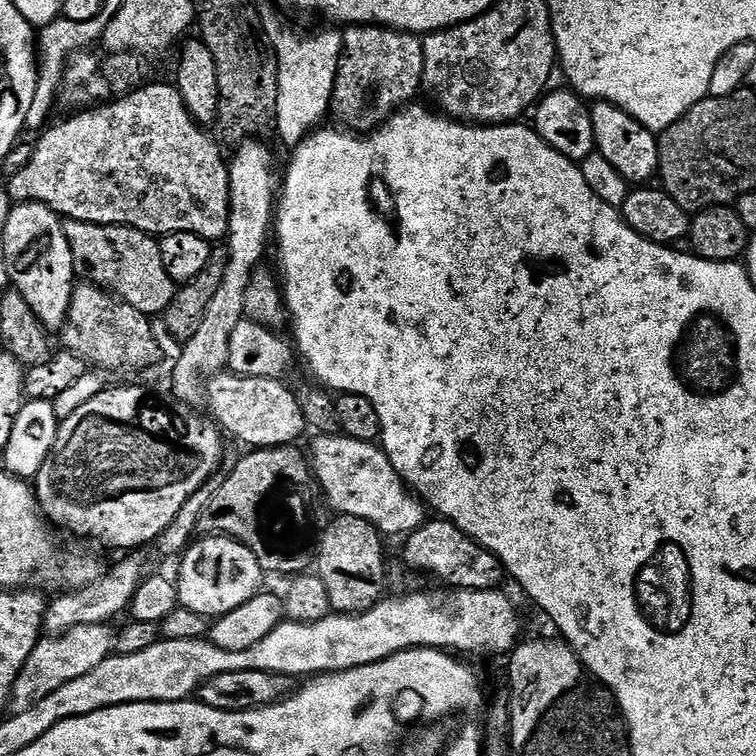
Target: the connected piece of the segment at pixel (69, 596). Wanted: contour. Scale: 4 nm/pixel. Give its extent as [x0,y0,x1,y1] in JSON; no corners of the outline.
[44,554,146,636]

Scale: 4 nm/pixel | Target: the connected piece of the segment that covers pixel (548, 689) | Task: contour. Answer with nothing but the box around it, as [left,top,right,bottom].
[508,640,586,750]

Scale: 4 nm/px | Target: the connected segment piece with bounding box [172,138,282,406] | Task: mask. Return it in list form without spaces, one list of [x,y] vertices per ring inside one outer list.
[[[249,138],[239,145],[236,157],[228,165],[230,178],[230,200],[232,213],[228,216],[228,260],[224,264],[224,277],[204,311],[198,334],[183,341],[181,357],[175,360],[172,384],[175,395],[189,404],[199,405],[206,392],[206,381],[216,373],[228,368],[228,355],[232,335],[244,321],[246,290],[250,287],[252,275],[261,267],[268,239],[274,236],[274,221],[278,215],[278,189],[282,176],[276,173],[276,156],[263,144],[263,139]]]

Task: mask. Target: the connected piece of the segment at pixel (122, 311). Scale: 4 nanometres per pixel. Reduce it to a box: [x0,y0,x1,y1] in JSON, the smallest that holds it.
[63,283,158,369]

